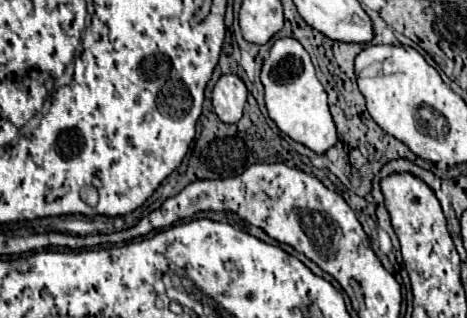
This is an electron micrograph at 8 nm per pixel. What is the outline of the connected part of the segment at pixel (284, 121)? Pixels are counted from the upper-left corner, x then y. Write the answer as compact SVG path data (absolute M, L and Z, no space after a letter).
M295 38L275 40L261 68L261 82L265 86L265 106L269 118L281 132L317 154L325 154L331 146L337 144L337 132L329 114L325 88L315 76L315 66L309 54Z

